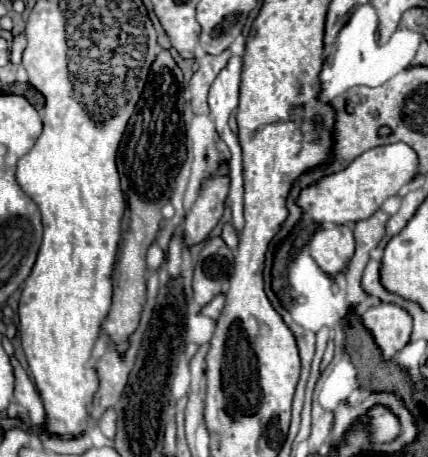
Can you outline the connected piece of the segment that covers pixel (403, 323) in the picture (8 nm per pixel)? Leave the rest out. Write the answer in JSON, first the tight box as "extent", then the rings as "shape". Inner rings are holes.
{"extent":[360,303,412,363],"shape":[[[390,303],[370,307],[360,317],[360,323],[374,337],[374,343],[378,345],[382,359],[386,363],[392,361],[392,357],[408,343],[412,331],[412,319],[408,317],[408,313]]]}

